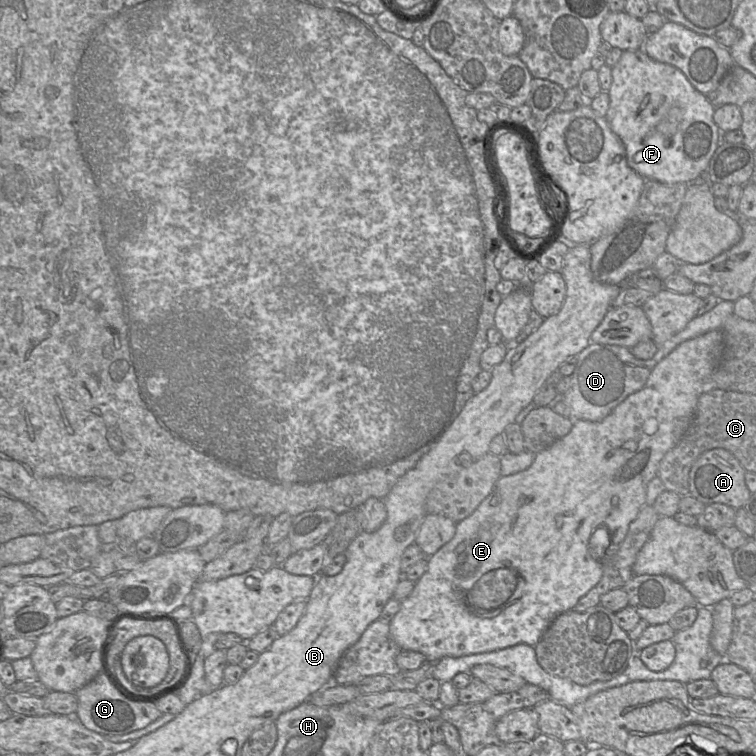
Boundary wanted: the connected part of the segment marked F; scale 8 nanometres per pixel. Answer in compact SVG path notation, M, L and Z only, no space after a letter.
M642 49L625 50L612 67L612 84L608 91L609 108L605 119L625 146L628 165L645 180L664 184L707 180L711 157L722 141L722 132L714 122L715 107L707 96L693 87L681 70L651 59Z

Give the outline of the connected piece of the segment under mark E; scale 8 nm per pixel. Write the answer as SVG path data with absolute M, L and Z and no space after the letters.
M719 329L711 330L698 337L679 344L651 371L645 386L630 394L613 411L599 422L573 420L571 431L549 448L535 454L532 464L525 470L502 476L495 483L490 494L467 518L456 523L454 537L435 554L427 558L427 570L417 580L411 594L401 601L401 606L389 623L390 634L401 650L422 653L427 662L437 662L444 657L461 657L470 654L491 652L517 644L535 646L553 620L574 608L578 600L586 595L600 581L602 564L595 560L589 550L590 538L597 528L604 528L610 534L610 545L620 545L627 535L630 523L646 505L648 483L657 476L660 461L683 437L695 414L699 396L715 389L713 373L719 365L724 351L724 338Z

